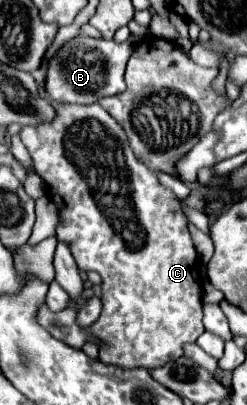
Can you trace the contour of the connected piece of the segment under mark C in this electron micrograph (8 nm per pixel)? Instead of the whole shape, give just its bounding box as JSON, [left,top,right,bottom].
[20,100,204,368]

